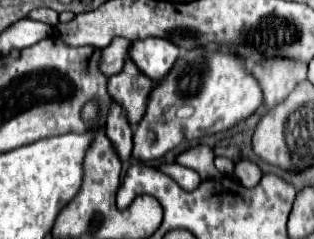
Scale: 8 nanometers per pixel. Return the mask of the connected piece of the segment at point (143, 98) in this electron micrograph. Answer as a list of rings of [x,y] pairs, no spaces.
[[[127,59],[119,75],[109,77],[109,95],[123,107],[131,127],[137,127],[139,119],[143,119],[151,91],[153,81],[147,79],[147,75],[143,75],[131,59]]]

